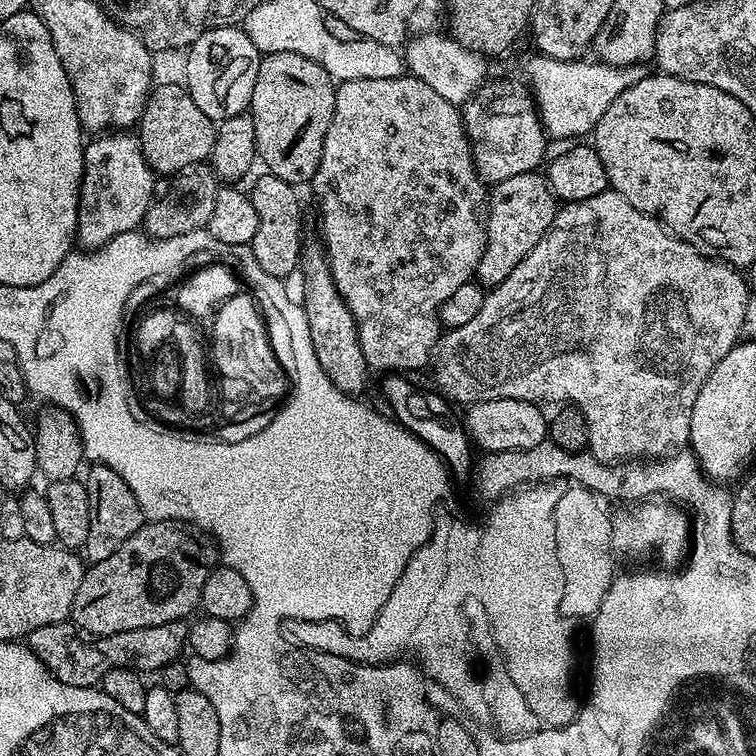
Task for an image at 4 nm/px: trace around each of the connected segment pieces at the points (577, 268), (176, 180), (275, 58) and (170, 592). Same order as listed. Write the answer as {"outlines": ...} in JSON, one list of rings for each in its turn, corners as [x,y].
{"outlines":[[[[609,190],[594,194],[594,198],[573,200],[557,211],[542,242],[538,242],[538,246],[534,246],[534,250],[530,250],[530,254],[526,254],[526,258],[522,258],[522,262],[518,262],[518,266],[510,270],[501,284],[495,285],[485,295],[478,314],[466,325],[451,329],[441,339],[434,353],[434,388],[445,400],[456,406],[491,400],[525,400],[540,406],[544,404],[543,400],[553,400],[556,406],[579,408],[590,430],[588,448],[603,464],[636,462],[648,458],[644,456],[664,458],[675,453],[672,452],[675,448],[680,448],[683,444],[685,447],[689,443],[690,414],[694,414],[694,401],[697,400],[698,393],[702,391],[702,386],[706,386],[710,370],[714,370],[714,366],[718,366],[718,362],[726,358],[726,354],[730,354],[735,344],[741,343],[740,331],[748,316],[748,295],[750,289],[747,279],[731,264],[679,240],[655,216],[648,216],[642,210],[630,206],[630,202],[622,198],[622,194]]],[[[207,163],[195,164],[157,179],[152,201],[144,215],[143,231],[154,239],[168,239],[188,231],[207,229],[210,213],[214,211],[217,187],[218,177]]],[[[290,51],[267,53],[261,57],[248,114],[254,118],[257,157],[260,162],[264,162],[267,167],[265,169],[271,175],[282,178],[293,186],[311,183],[321,162],[322,144],[330,128],[335,101],[335,83],[326,74],[325,68],[318,66],[316,62],[311,62],[308,58]]],[[[179,518],[145,522],[138,531],[130,534],[130,538],[126,538],[126,542],[122,542],[122,546],[118,546],[118,550],[114,550],[114,554],[110,554],[110,558],[92,564],[85,571],[82,586],[78,586],[78,594],[74,594],[71,623],[95,638],[184,620],[193,615],[192,611],[197,611],[202,586],[206,586],[206,578],[210,578],[217,564],[218,549],[212,537],[200,531],[195,524],[185,524]]]]}

